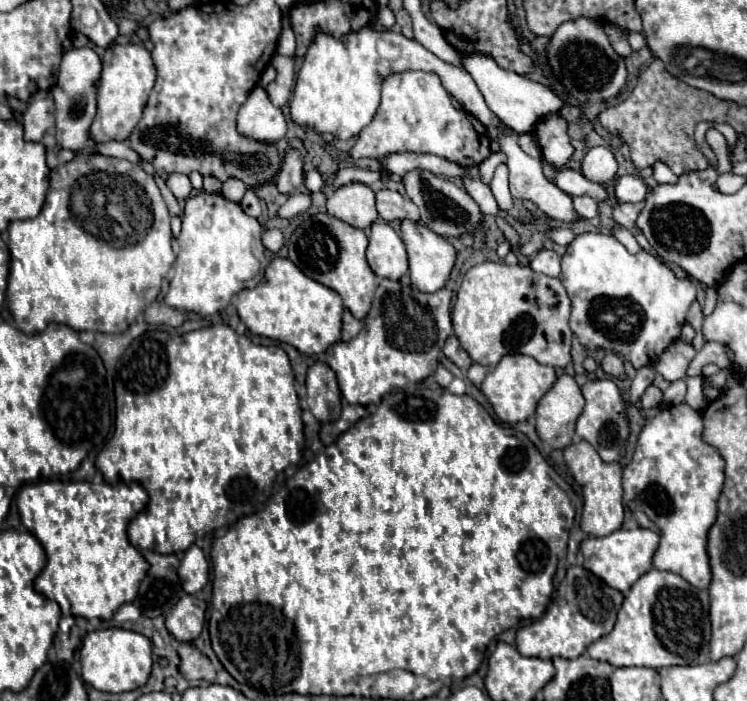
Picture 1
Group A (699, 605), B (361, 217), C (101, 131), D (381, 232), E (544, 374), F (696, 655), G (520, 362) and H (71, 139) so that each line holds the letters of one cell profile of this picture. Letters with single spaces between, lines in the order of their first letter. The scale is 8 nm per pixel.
A F
B
C
D
E G
H

